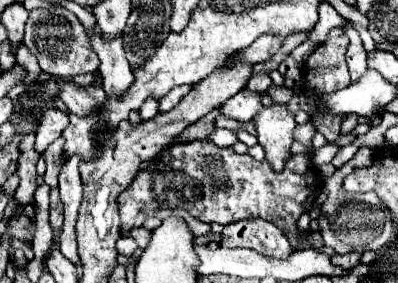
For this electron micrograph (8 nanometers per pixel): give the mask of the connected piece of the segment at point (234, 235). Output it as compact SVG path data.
M261 218L253 220L241 220L223 226L221 232L221 246L225 248L251 248L259 254L273 256L273 258L287 258L293 250L271 222L265 222Z

